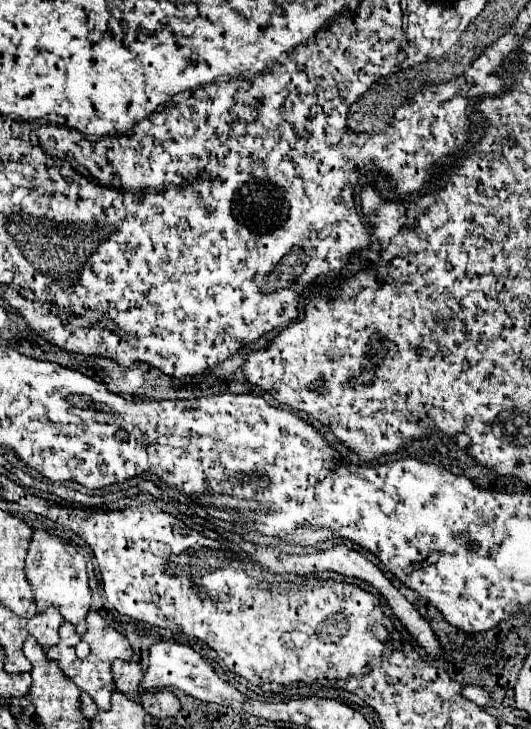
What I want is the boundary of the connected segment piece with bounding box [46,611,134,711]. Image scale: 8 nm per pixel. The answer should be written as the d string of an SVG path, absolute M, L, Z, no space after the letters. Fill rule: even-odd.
M90 611L88 617L86 617L86 623L88 623L88 631L84 633L84 637L80 637L76 633L76 629L72 627L72 623L64 621L62 627L60 627L60 643L50 647L46 655L50 659L56 659L60 663L60 669L64 671L64 675L70 677L78 689L86 691L96 701L96 705L106 711L110 707L110 693L114 691L114 679L112 679L110 665L112 665L114 659L130 661L134 651L130 647L130 641L122 633L118 633L112 625L108 625L98 611ZM80 639L84 639L90 645L90 655L86 659L78 659L76 653L74 653L74 647L78 645Z

